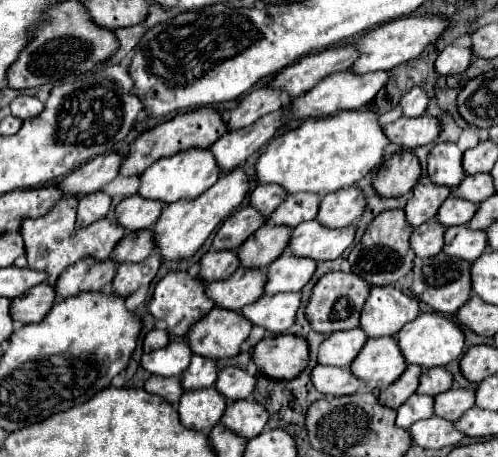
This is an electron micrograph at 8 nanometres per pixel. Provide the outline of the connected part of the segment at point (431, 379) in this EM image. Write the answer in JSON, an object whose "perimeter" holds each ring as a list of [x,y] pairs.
{"perimeter":[[[431,367],[431,369],[423,369],[421,377],[419,377],[419,389],[417,393],[421,395],[439,395],[447,389],[453,387],[453,377],[449,371],[445,371],[443,367]]]}

